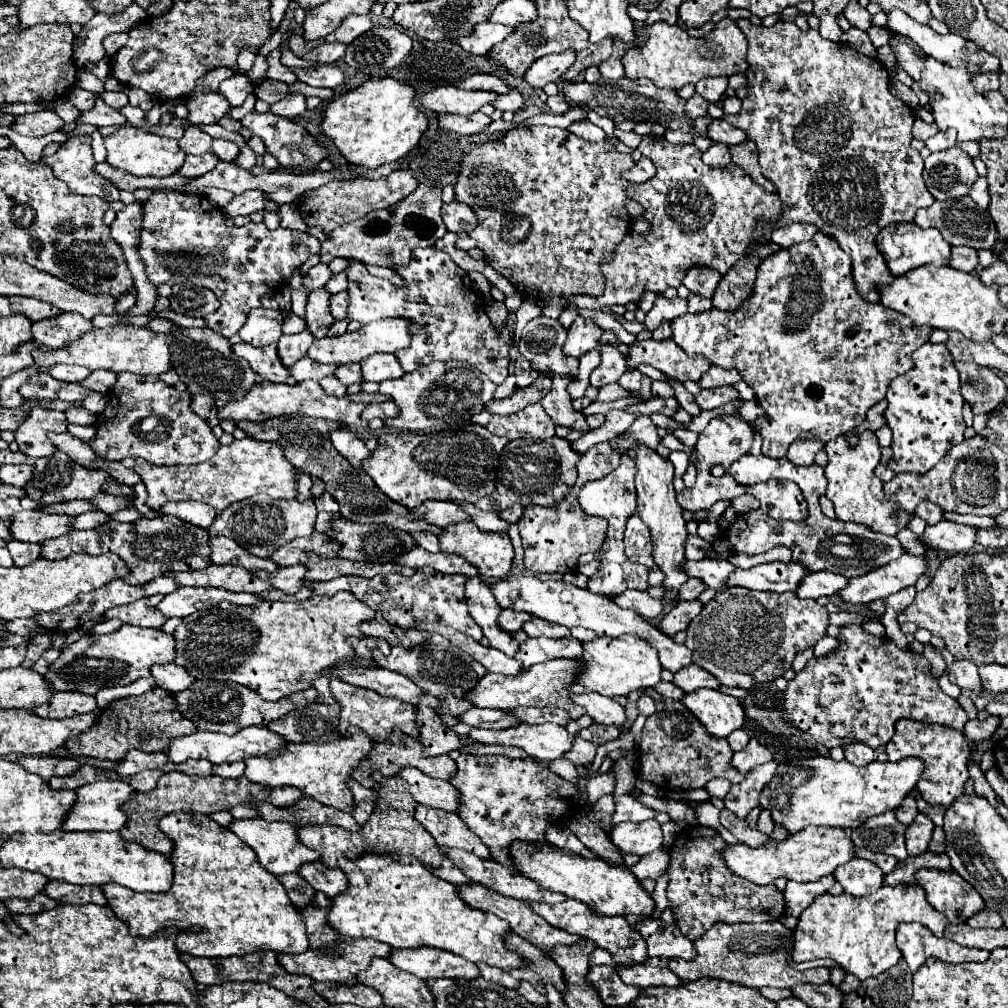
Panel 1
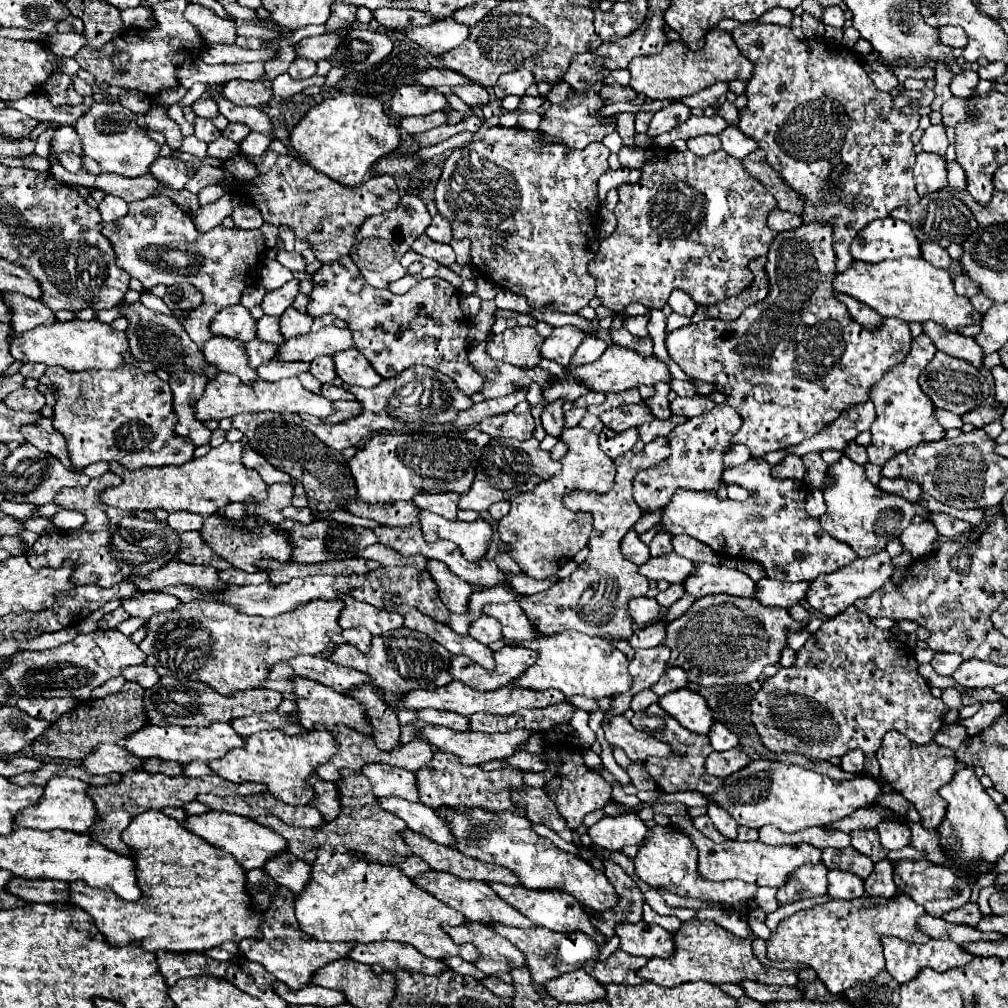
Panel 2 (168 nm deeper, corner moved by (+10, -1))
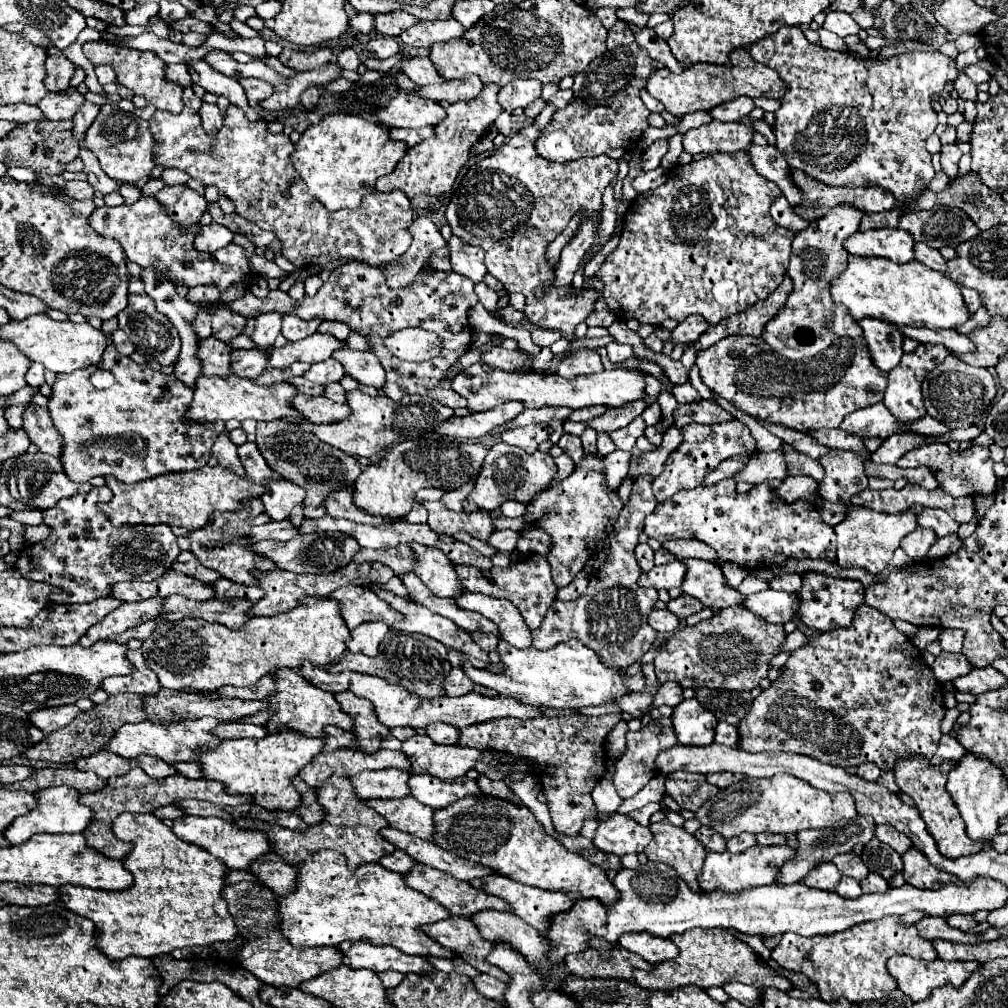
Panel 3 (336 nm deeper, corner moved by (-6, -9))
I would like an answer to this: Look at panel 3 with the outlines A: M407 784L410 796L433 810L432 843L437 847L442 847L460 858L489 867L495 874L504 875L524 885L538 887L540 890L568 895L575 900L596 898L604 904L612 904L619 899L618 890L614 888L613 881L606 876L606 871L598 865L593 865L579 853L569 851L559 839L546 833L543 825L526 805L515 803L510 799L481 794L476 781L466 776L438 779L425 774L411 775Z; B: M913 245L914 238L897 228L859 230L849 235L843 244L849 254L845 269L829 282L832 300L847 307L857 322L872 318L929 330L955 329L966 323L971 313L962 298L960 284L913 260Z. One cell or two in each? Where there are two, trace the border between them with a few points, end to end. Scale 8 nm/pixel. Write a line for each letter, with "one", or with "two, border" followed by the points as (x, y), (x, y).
A: two, border (480, 794), (464, 795), (445, 806), (433, 810)
B: two, border (849, 254), (884, 256), (900, 263), (913, 260)

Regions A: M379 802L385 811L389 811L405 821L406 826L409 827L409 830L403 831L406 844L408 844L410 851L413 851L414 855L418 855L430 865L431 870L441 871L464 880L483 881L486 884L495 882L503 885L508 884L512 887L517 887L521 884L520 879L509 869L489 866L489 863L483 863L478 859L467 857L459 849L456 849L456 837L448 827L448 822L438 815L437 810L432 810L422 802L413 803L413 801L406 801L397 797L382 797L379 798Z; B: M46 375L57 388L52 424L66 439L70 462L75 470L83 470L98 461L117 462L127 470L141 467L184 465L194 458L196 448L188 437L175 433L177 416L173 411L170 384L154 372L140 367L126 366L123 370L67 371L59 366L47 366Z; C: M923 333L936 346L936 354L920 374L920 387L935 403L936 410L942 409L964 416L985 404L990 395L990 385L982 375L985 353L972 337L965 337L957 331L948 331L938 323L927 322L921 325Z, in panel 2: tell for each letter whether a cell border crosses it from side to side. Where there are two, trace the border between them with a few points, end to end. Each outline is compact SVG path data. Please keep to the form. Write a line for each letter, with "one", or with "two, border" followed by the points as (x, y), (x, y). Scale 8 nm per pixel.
A: two, border (409, 830), (425, 834), (437, 842), (454, 848)
B: one
C: two, border (936, 350), (967, 360), (973, 366), (980, 369)

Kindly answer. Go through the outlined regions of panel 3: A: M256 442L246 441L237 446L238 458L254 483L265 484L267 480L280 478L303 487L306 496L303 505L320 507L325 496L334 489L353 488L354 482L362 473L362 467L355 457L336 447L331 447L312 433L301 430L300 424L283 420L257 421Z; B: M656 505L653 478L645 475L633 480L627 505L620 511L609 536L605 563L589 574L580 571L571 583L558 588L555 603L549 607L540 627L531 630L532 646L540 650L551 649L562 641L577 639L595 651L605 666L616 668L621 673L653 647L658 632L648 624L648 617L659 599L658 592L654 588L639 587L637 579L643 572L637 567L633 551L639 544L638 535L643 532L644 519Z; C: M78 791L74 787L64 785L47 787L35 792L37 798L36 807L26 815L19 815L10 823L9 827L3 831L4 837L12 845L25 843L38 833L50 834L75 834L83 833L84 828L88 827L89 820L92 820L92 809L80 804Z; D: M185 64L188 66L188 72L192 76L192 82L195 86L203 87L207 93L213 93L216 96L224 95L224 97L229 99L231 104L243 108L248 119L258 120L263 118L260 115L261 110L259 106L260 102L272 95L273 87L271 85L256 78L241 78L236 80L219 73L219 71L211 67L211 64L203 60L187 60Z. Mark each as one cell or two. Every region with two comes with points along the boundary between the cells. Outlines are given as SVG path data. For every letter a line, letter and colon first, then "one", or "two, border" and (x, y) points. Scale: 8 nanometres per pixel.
A: two, border (255, 443), (263, 459), (280, 477)
B: two, border (589, 574), (587, 576), (586, 588), (576, 598), (556, 600)
C: one
D: two, border (237, 79), (237, 82), (244, 91), (247, 103), (254, 108), (258, 108)

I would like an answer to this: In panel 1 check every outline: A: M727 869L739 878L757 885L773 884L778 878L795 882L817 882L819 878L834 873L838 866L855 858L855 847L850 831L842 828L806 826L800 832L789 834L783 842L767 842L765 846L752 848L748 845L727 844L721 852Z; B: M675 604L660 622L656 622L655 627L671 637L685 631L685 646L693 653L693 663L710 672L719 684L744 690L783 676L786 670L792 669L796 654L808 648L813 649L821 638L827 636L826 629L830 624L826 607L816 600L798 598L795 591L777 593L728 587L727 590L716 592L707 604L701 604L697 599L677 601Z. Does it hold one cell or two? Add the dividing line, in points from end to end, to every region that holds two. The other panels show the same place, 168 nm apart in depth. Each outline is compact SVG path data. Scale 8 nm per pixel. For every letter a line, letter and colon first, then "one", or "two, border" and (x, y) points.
A: one
B: two, border (703, 604), (685, 627), (685, 630)

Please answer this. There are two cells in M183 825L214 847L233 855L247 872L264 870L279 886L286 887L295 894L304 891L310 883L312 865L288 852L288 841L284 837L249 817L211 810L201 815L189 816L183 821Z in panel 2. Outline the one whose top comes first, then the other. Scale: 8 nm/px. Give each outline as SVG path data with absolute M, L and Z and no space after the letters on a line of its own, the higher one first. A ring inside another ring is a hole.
M211 810L201 815L189 816L183 821L183 825L195 835L214 845L214 847L233 855L247 872L263 870L272 859L279 858L280 854L288 852L288 841L284 837L249 817Z
M284 852L279 858L272 859L263 870L279 886L286 887L295 894L306 889L312 875L312 865L301 861L290 852Z

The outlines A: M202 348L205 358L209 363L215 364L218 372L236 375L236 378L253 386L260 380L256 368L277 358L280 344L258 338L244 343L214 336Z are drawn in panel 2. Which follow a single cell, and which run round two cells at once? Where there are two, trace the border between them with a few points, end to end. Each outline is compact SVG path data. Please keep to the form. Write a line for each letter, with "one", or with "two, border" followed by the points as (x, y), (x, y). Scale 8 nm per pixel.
A: two, border (245, 343), (248, 362), (255, 368)

